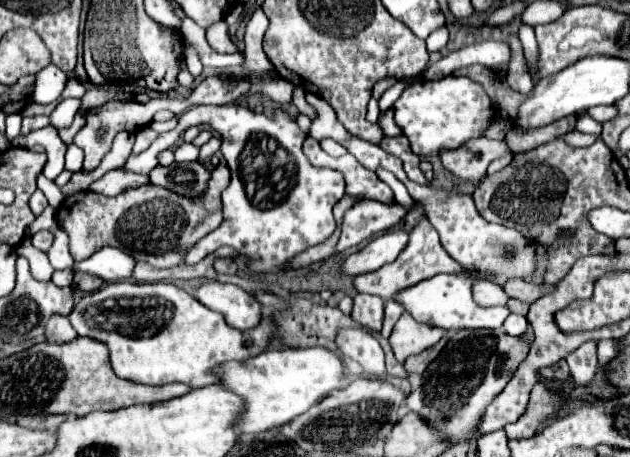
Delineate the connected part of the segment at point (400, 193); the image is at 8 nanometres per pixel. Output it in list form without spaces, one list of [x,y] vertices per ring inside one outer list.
[[[377,168],[377,172],[375,172],[385,184],[389,184],[389,188],[393,190],[393,194],[395,194],[395,200],[399,202],[399,204],[405,204],[409,210],[415,206],[415,200],[409,196],[409,192],[407,192],[407,188],[403,186],[403,182],[399,182],[393,174],[389,174],[387,170],[383,170],[383,168]]]

